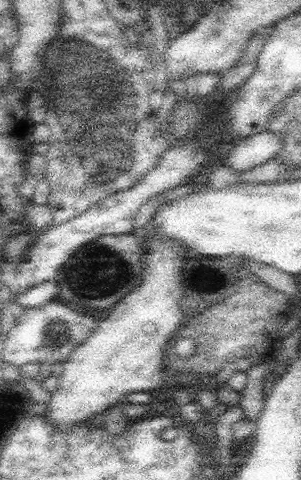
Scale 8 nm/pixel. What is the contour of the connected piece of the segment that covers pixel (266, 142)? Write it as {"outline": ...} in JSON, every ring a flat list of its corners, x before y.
{"outline":[[259,132,229,146,229,168,247,172,273,160,283,150,283,140,275,132]]}

